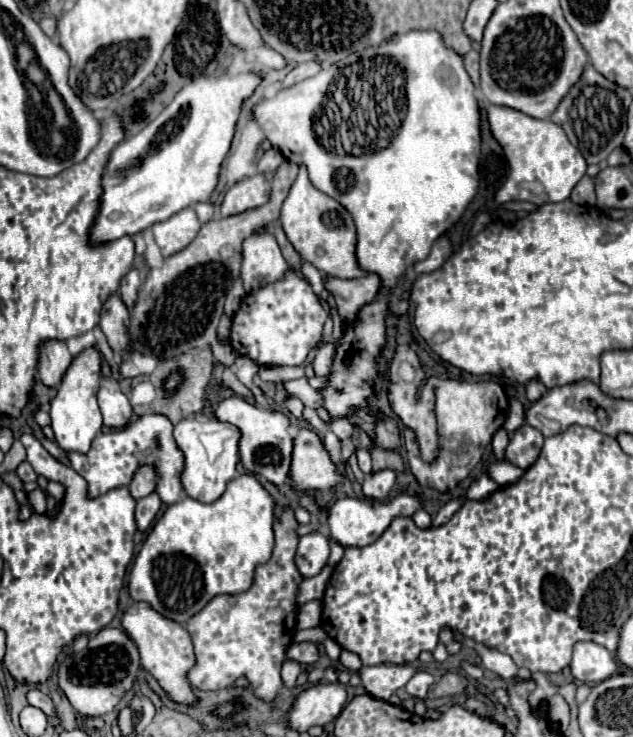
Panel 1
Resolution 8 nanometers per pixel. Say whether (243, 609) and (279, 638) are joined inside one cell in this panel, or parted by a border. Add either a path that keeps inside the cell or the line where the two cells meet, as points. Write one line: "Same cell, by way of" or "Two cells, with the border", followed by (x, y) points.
Same cell, by way of (259, 624)

